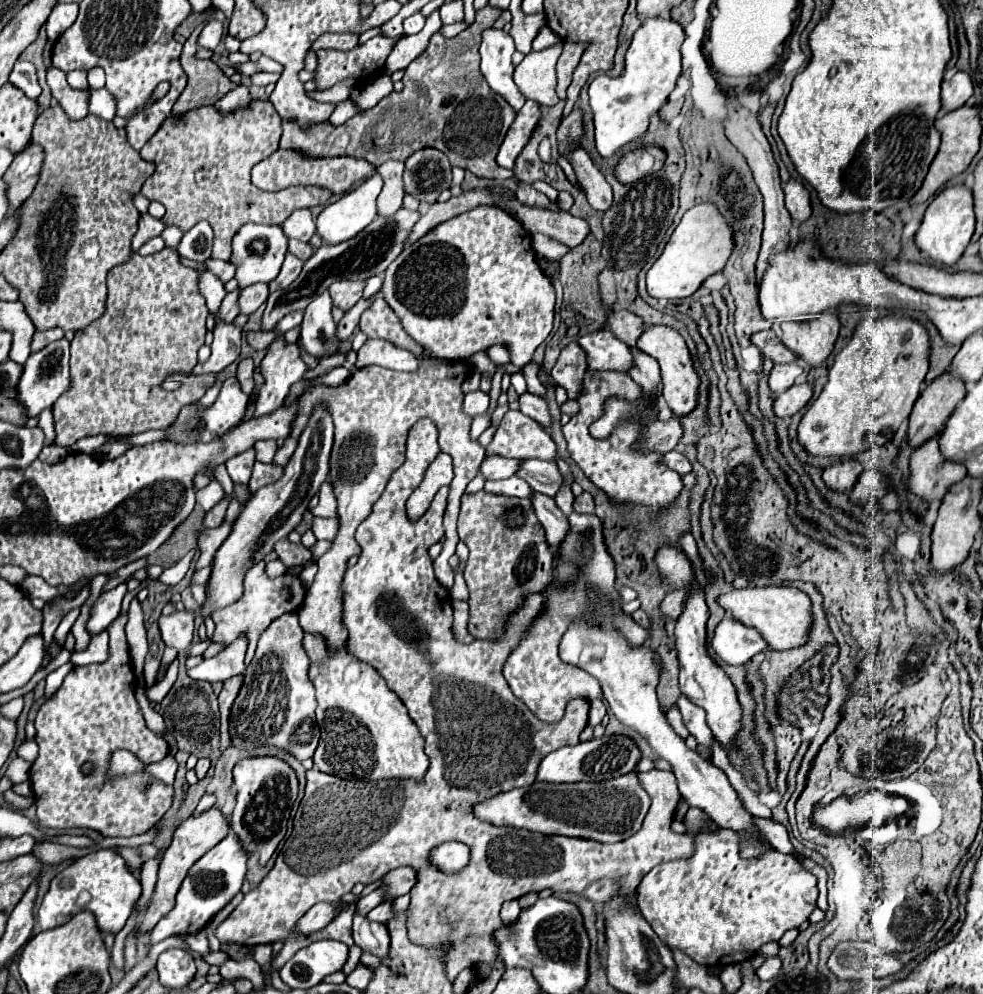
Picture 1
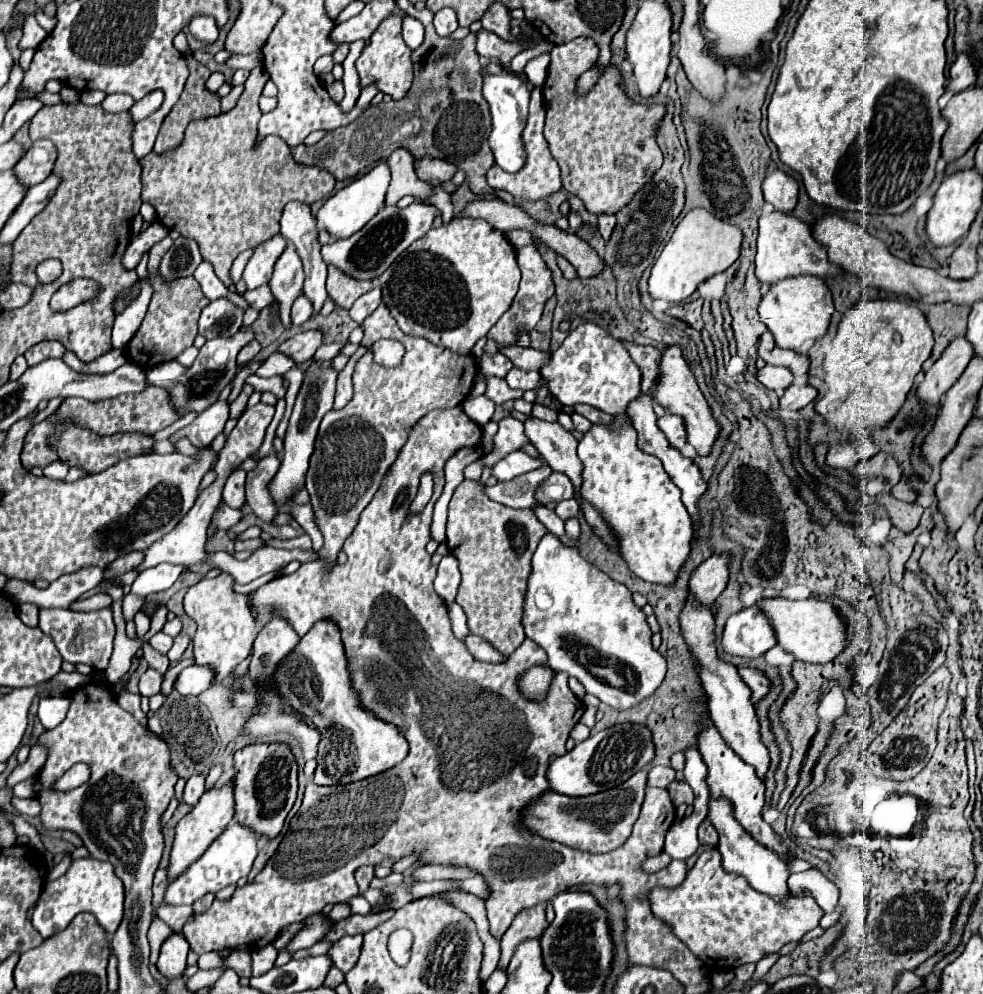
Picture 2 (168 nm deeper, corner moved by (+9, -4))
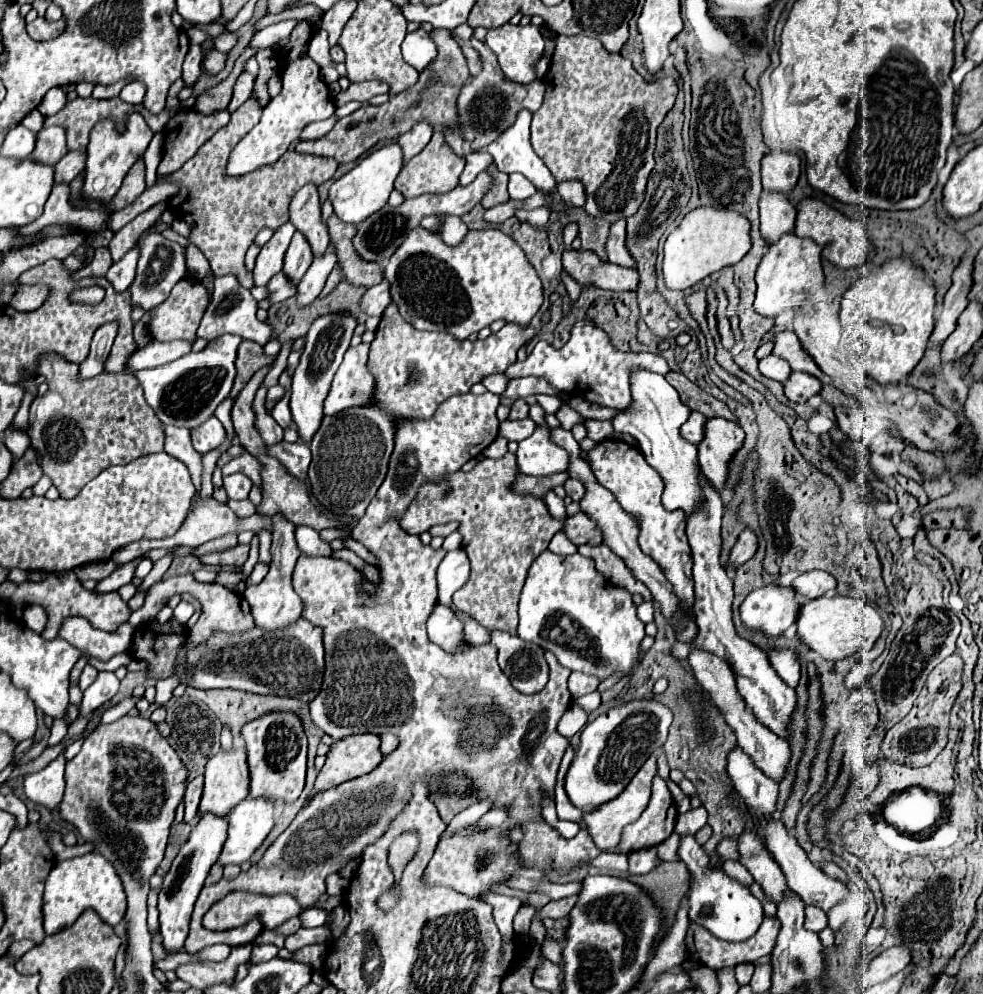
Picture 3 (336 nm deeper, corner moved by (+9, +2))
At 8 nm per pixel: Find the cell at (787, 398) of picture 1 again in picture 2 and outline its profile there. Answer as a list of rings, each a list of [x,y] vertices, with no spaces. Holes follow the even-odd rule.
[[[791,385],[785,389],[785,393],[779,397],[779,409],[787,411],[799,411],[807,403],[811,403],[817,395],[817,389],[811,385]]]

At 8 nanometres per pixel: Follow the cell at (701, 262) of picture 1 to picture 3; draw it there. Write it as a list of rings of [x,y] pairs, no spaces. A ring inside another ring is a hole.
[[[697,207],[689,211],[683,217],[681,225],[665,241],[665,257],[663,257],[665,285],[669,289],[683,291],[693,287],[711,273],[739,263],[751,249],[749,229],[751,229],[749,219],[737,211],[715,207]]]

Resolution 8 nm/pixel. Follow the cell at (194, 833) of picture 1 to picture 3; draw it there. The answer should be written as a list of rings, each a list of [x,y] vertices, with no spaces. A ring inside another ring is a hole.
[[[245,747],[219,751],[217,755],[213,755],[207,761],[205,789],[199,813],[205,813],[205,809],[213,813],[229,813],[247,795],[249,765]]]

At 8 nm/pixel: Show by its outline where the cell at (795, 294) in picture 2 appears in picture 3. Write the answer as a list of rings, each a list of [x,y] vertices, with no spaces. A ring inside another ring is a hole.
[[[785,233],[775,243],[767,247],[767,253],[761,257],[761,263],[755,271],[757,281],[757,299],[755,309],[765,317],[777,317],[787,307],[795,309],[811,297],[811,289],[823,287],[821,271],[821,249],[813,239],[801,239],[795,233]]]

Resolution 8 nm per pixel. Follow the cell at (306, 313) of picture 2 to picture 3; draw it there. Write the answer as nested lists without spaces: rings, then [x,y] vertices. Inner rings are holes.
[[[333,245],[327,247],[327,251],[323,255],[315,255],[311,267],[307,269],[307,273],[303,275],[303,279],[299,281],[299,289],[297,289],[297,301],[299,305],[309,305],[311,301],[315,301],[331,273],[331,269],[337,263],[337,255]]]

